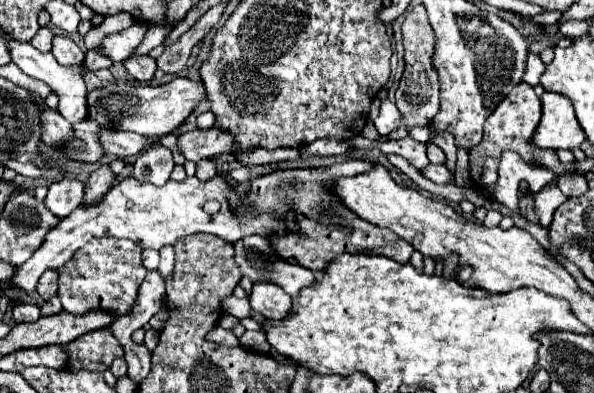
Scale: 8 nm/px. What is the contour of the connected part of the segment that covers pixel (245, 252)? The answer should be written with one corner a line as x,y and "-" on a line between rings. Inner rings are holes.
248,235
234,243
234,259
242,271
242,275
250,277
252,283
268,281
280,285
288,295
298,295
298,291
310,283
314,283
316,275
302,267
290,265
288,261
280,261
270,249
270,241
264,235

